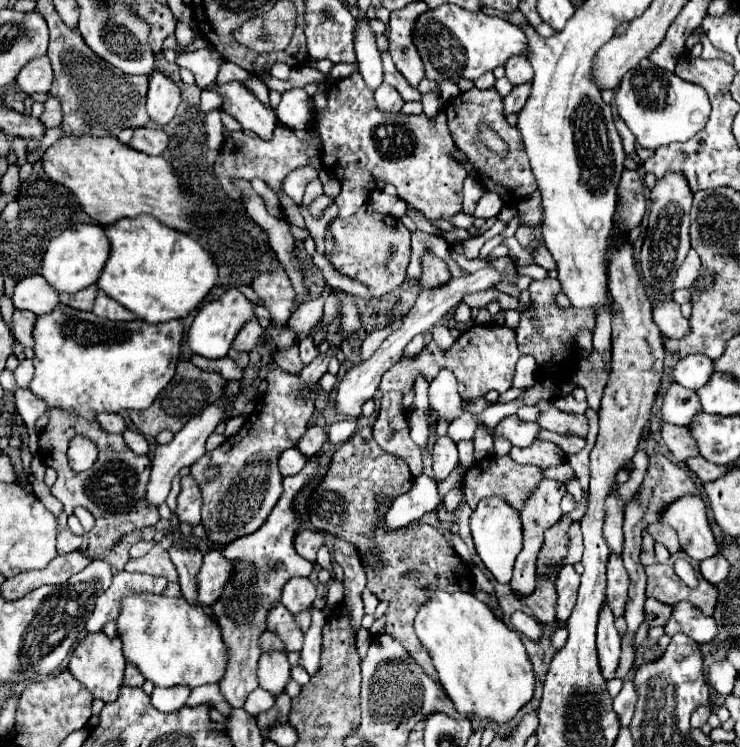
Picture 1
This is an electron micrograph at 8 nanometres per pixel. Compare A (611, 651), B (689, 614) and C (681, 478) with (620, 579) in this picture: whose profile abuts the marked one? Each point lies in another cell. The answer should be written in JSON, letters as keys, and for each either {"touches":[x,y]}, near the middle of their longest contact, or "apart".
{"A":{"touches":[610,609]},"B":"apart","C":{"touches":[629,583]}}

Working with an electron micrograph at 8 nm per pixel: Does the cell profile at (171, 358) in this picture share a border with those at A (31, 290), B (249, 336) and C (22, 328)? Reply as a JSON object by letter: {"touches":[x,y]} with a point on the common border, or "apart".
{"A":{"touches":[50,311]},"B":"apart","C":{"touches":[32,332]}}

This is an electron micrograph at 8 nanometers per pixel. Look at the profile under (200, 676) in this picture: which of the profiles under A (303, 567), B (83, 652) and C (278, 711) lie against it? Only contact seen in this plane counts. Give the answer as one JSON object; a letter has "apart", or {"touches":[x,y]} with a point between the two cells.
{"A":{"touches":[225,644]},"B":{"touches":[122,646]},"C":"apart"}

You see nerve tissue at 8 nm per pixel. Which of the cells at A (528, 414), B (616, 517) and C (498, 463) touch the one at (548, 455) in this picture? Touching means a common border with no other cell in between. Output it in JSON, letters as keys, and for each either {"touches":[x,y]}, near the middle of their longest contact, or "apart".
{"A":"apart","B":"apart","C":{"touches":[524,464]}}

